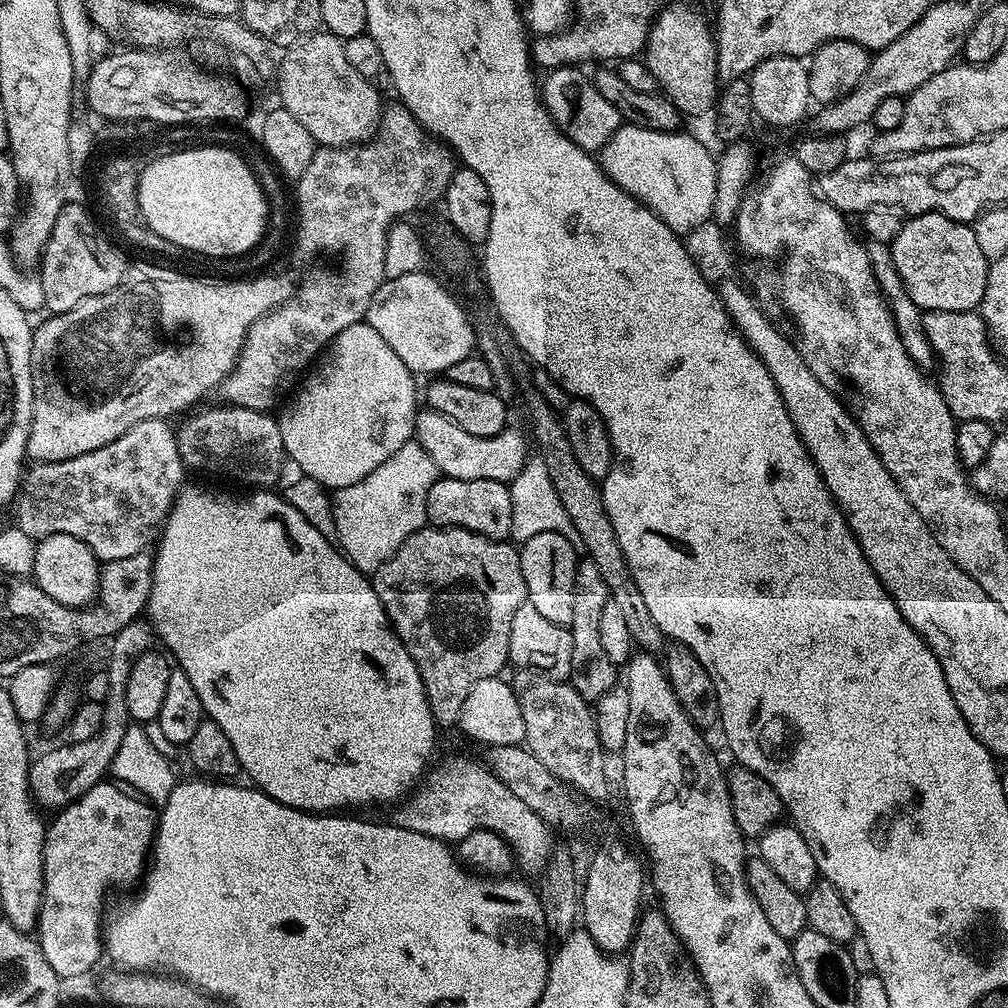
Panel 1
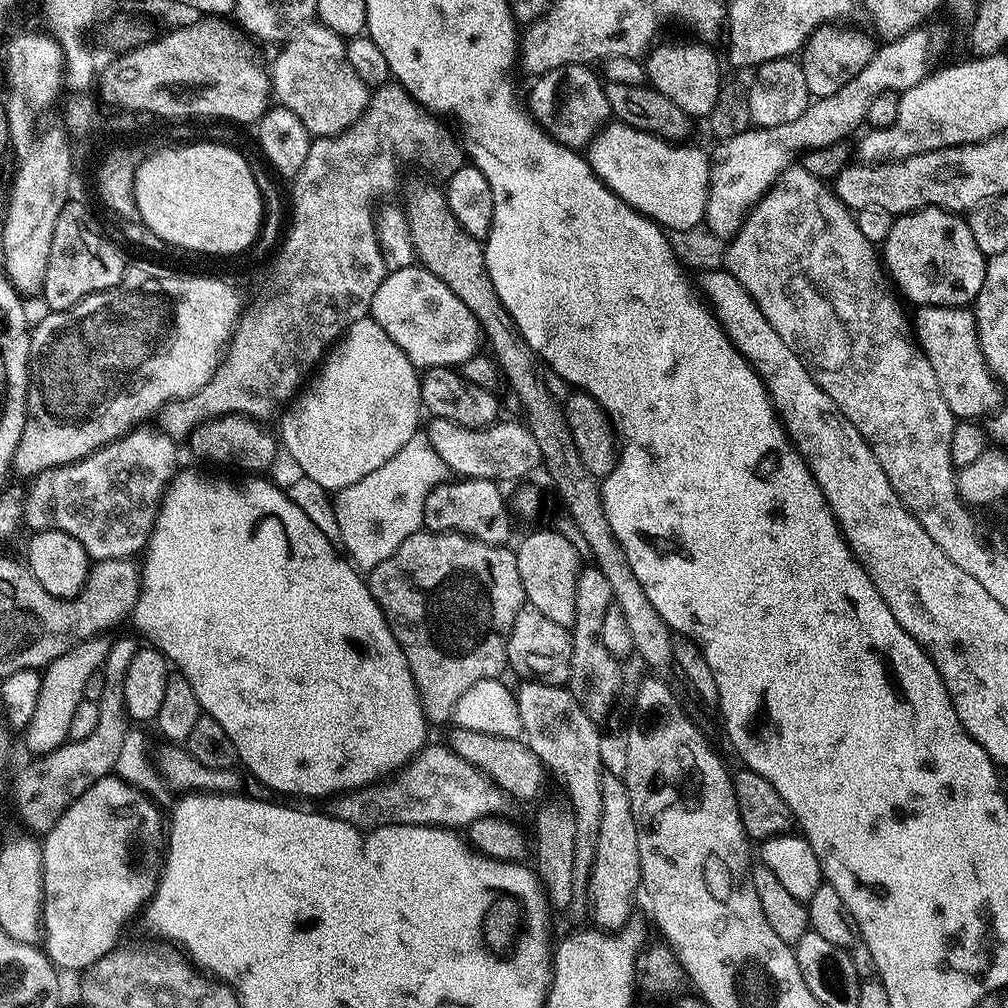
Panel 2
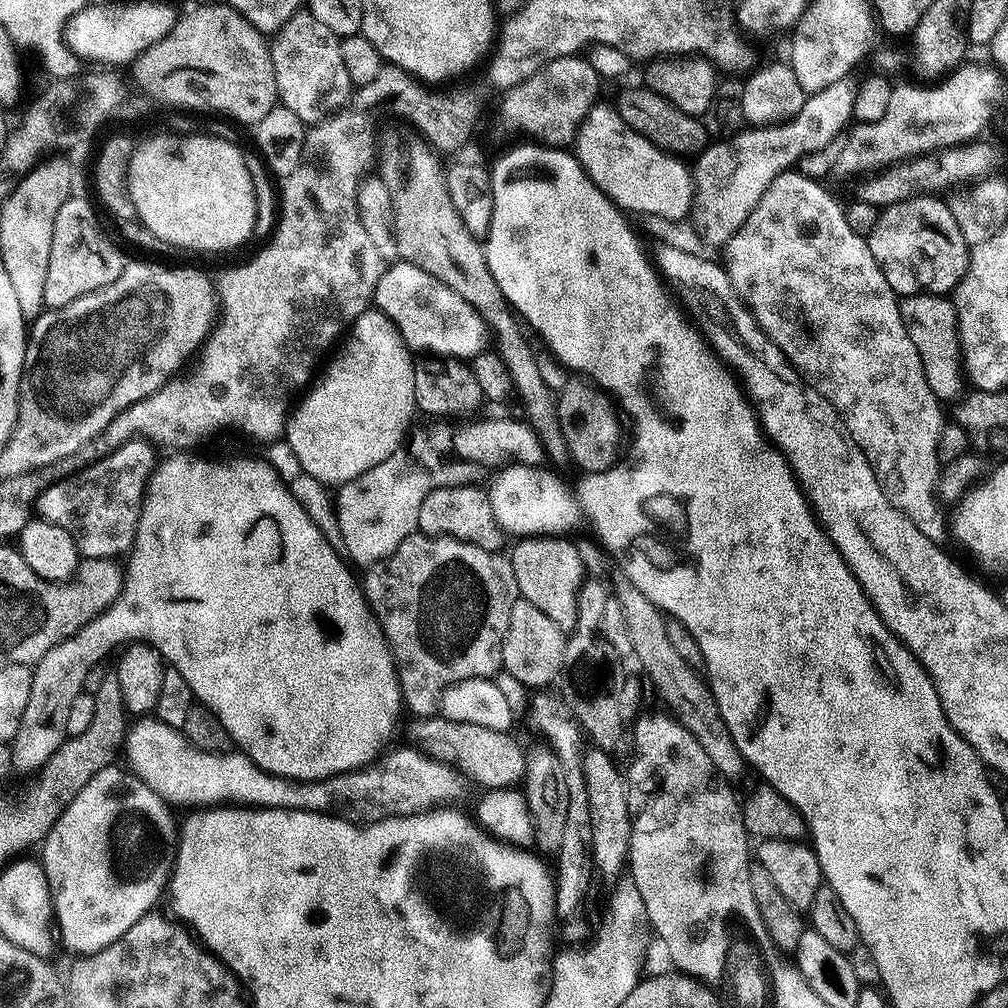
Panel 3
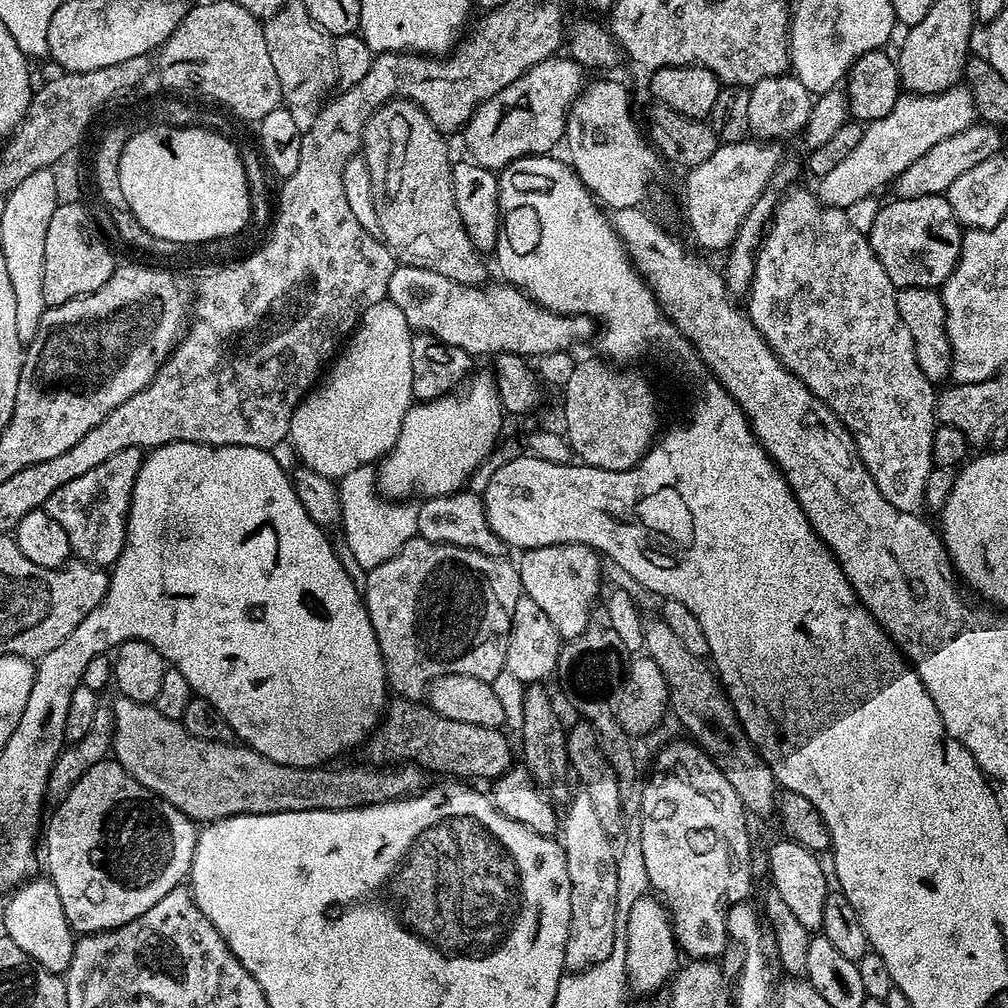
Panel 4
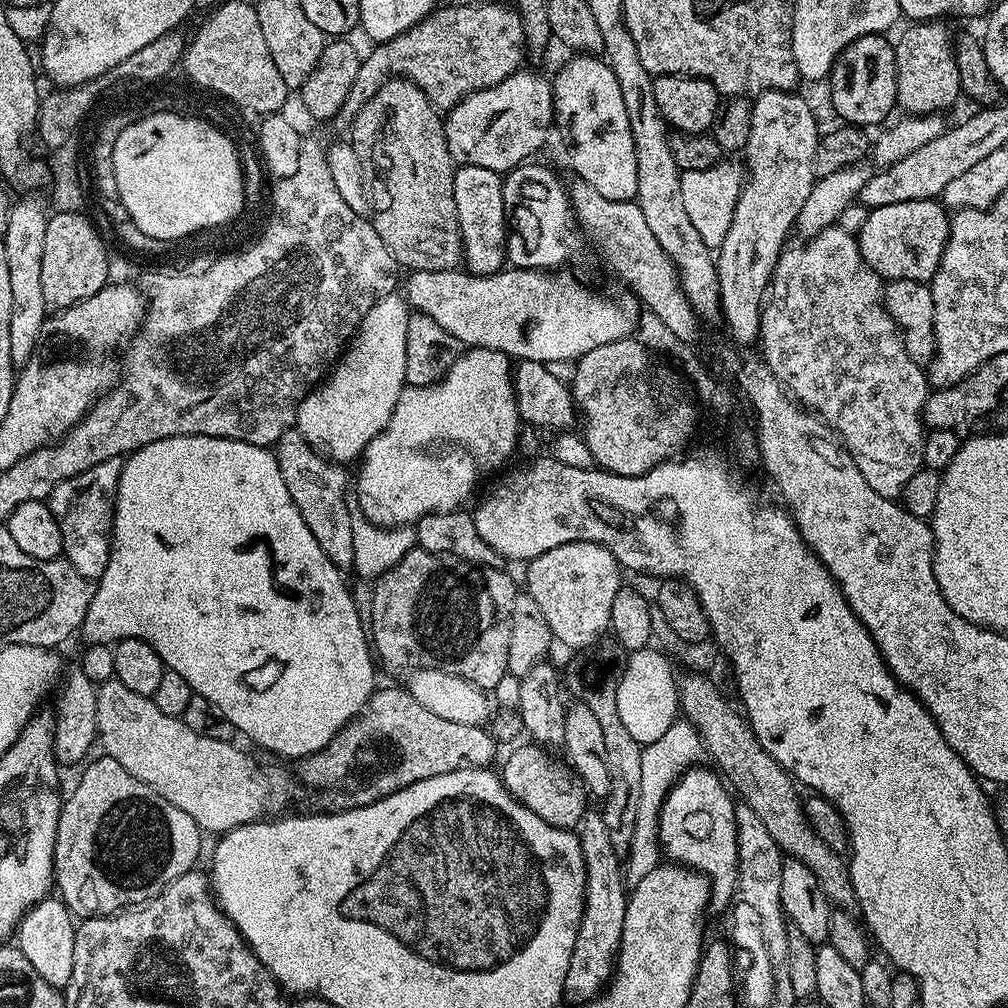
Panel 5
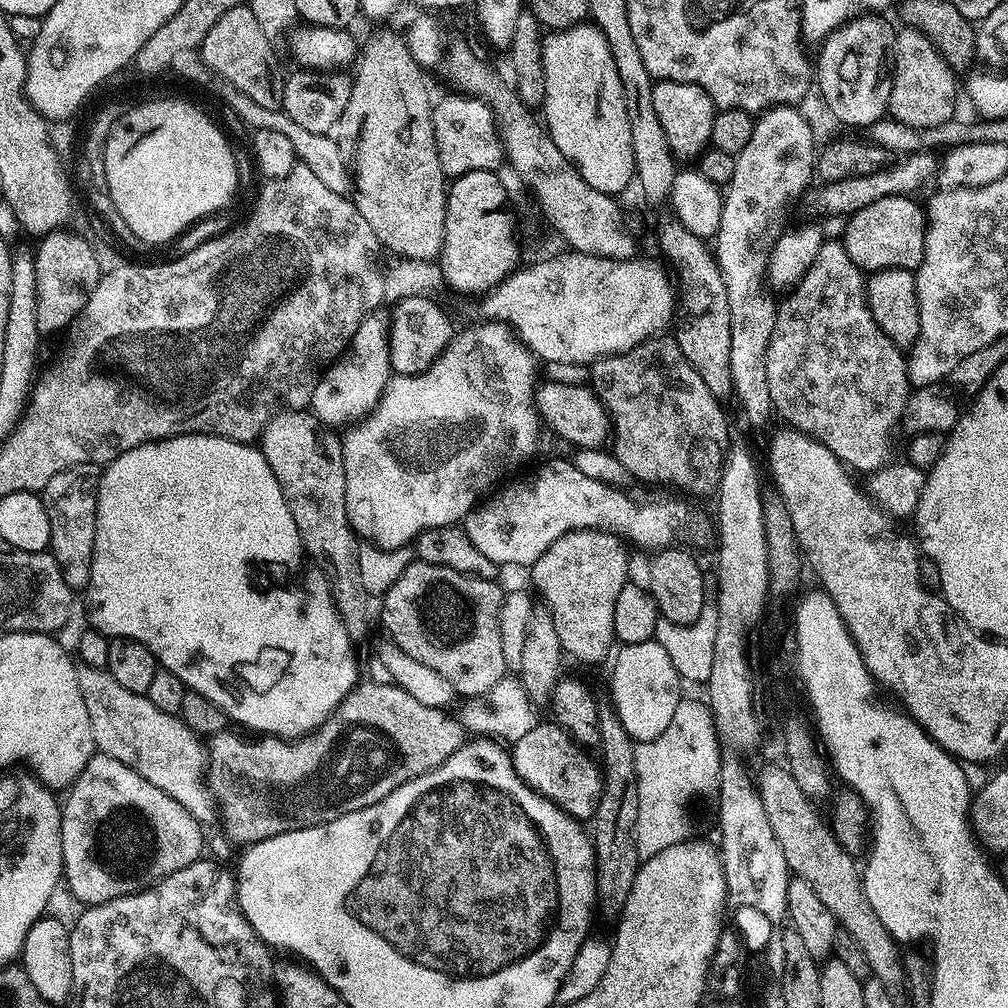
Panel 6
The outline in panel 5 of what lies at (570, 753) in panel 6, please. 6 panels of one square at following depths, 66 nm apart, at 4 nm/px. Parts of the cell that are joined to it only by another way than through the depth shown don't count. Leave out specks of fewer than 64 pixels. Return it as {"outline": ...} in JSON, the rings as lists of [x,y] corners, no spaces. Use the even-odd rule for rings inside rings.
{"outline":[[[527,742],[516,748],[508,756],[504,764],[502,779],[508,793],[515,798],[527,811],[538,814],[547,824],[556,828],[575,829],[584,816],[586,805],[584,796],[586,789],[580,783],[580,777],[572,771],[563,759],[555,760],[547,747],[536,742]]]}

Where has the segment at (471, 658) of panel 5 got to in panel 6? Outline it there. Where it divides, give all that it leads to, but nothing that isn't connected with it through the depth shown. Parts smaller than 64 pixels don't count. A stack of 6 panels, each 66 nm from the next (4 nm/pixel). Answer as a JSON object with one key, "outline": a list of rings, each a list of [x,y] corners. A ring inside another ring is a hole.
{"outline":[[[419,558],[413,559],[412,564],[406,566],[406,570],[402,570],[402,574],[398,574],[396,581],[382,596],[384,605],[380,608],[380,620],[384,623],[385,630],[388,631],[387,639],[397,648],[401,648],[410,658],[414,658],[414,662],[422,662],[422,666],[430,666],[430,670],[438,670],[438,674],[442,674],[442,678],[446,678],[446,682],[450,682],[455,693],[460,695],[461,692],[462,695],[468,696],[464,698],[483,697],[506,675],[504,659],[502,658],[502,634],[500,633],[500,611],[504,605],[506,592],[505,589],[500,589],[498,585],[499,583],[496,580],[482,580],[479,576],[467,576],[465,572],[459,572],[453,568],[428,564],[425,560]]]}

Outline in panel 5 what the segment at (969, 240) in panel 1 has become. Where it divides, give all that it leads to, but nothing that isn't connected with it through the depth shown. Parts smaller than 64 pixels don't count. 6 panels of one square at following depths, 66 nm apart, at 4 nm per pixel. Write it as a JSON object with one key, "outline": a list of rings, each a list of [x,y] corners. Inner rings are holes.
{"outline":[[[939,199],[911,200],[910,202],[894,202],[890,206],[878,206],[871,209],[866,222],[860,228],[858,241],[862,258],[885,281],[889,280],[919,280],[931,281],[940,265],[944,246],[948,240],[949,213]]]}

